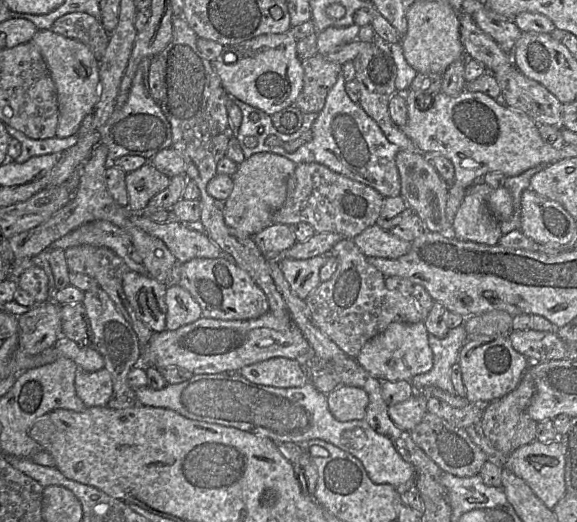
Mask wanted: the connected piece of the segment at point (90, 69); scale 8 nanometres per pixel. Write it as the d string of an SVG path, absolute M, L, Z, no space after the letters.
M38 30L30 41L44 58L57 90L59 122L56 137L75 135L83 119L92 111L100 98L98 60L88 46L51 30Z

